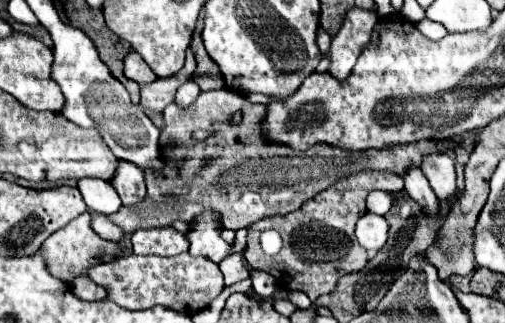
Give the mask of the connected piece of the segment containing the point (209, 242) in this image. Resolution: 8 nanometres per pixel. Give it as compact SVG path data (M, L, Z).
M205 211L201 217L197 217L191 223L191 233L187 235L191 247L189 253L191 255L203 255L215 263L221 263L227 255L227 251L231 249L229 243L225 243L219 235L221 225L215 223L215 213L213 211Z

